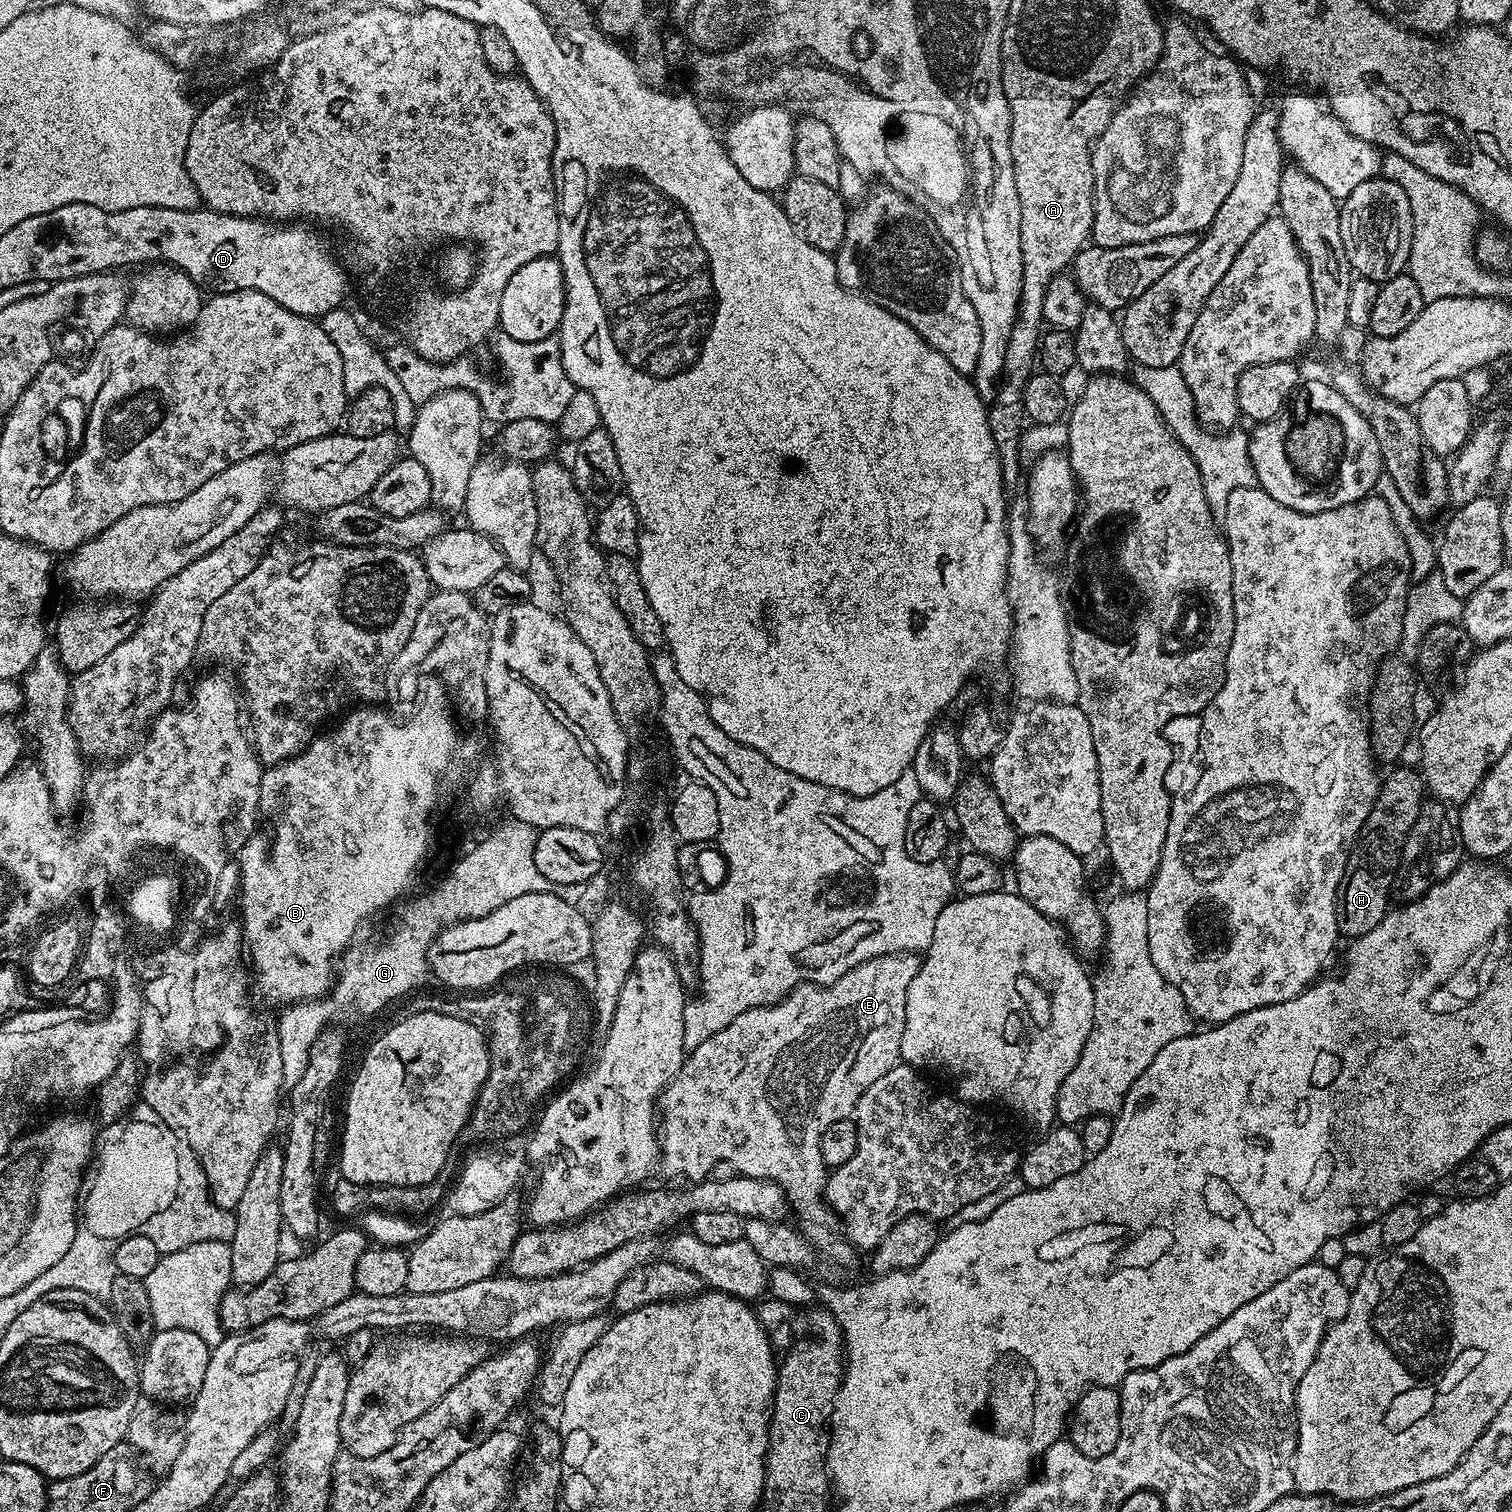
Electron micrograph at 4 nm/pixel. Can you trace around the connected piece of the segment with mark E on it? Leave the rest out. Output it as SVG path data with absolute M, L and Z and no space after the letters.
M893 954L891 956L879 956L878 958L870 958L866 962L862 962L858 966L854 966L854 970L850 970L846 974L842 974L842 978L838 978L833 984L810 984L807 982L801 982L797 984L795 990L790 993L789 996L783 996L777 1004L763 1004L757 1008L751 1008L746 1010L746 1014L738 1014L738 1018L734 1018L734 1022L730 1022L730 1026L726 1026L722 1030L718 1030L718 1034L714 1034L710 1038L706 1038L706 1042L702 1042L702 1046L691 1049L685 1055L684 1065L678 1070L678 1074L672 1081L664 1087L664 1091L660 1093L658 1097L658 1139L660 1141L660 1163L659 1167L661 1169L665 1168L672 1176L685 1176L685 1181L688 1182L699 1182L709 1175L708 1172L712 1167L715 1166L716 1160L728 1160L729 1169L735 1170L739 1175L749 1176L750 1178L762 1178L763 1180L769 1180L774 1182L779 1186L780 1189L786 1194L788 1203L790 1205L791 1211L796 1212L795 1223L798 1225L799 1231L802 1233L805 1240L815 1248L817 1253L829 1256L832 1260L837 1260L840 1264L848 1264L852 1260L852 1252L854 1253L853 1245L849 1244L847 1239L842 1235L841 1229L838 1227L837 1220L838 1217L831 1208L828 1207L824 1199L824 1186L828 1183L828 1178L830 1175L830 1169L822 1162L822 1152L820 1150L820 1139L822 1138L822 1133L826 1131L826 1126L831 1126L833 1122L838 1122L839 1120L847 1120L849 1117L855 1113L856 1103L858 1098L862 1098L862 1094L866 1094L866 1090L870 1086L874 1086L874 1082L878 1082L878 1078L882 1078L882 1074L886 1074L886 1070L890 1070L895 1064L901 1063L900 1058L900 1047L902 1046L902 1030L906 1030L906 990L910 990L910 982L914 982L914 974L918 974L920 969L921 957L916 954Z

